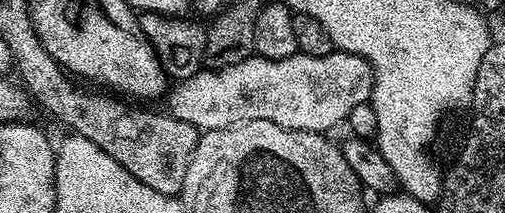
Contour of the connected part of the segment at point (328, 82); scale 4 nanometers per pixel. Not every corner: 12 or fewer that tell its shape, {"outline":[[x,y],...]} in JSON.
{"outline":[[342,50],[203,68],[165,110],[203,132],[264,119],[326,133],[369,102]]}

